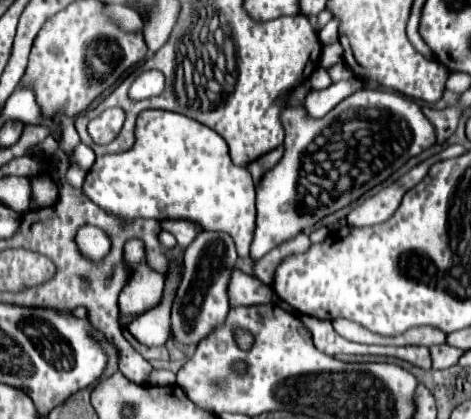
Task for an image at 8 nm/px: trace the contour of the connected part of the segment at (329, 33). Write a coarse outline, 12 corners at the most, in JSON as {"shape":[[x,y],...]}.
{"shape":[[338,23],[320,31],[322,45],[332,45],[339,39]]}

